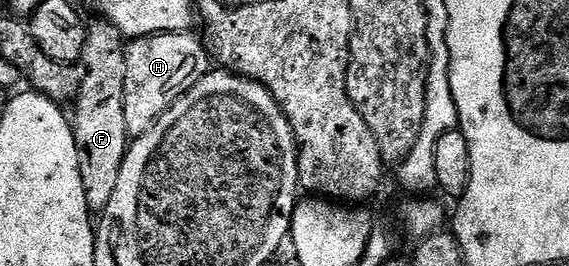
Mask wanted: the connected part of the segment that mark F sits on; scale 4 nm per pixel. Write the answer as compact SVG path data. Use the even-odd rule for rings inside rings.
M96 21L88 27L88 36L84 52L80 58L82 74L80 76L80 91L74 100L76 116L71 116L72 132L78 149L78 169L82 173L82 189L86 193L86 205L89 212L102 213L106 205L110 205L110 197L114 197L114 188L118 186L118 173L122 173L122 161L130 146L130 136L126 129L126 57L124 49L126 40L120 31L109 23Z

